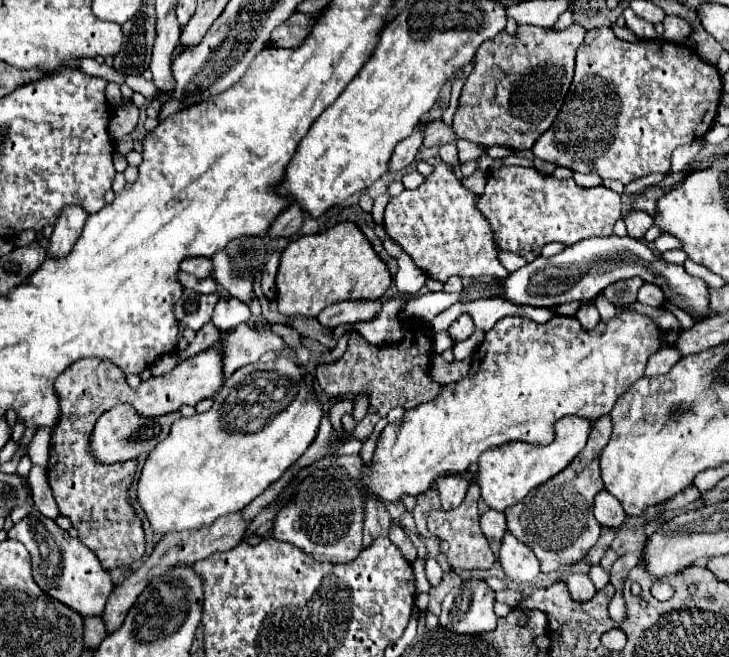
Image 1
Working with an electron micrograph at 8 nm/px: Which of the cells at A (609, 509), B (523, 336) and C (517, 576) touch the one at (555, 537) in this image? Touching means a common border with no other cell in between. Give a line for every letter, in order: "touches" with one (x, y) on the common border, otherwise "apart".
A: touches (592, 509)
B: touches (600, 417)
C: touches (530, 549)

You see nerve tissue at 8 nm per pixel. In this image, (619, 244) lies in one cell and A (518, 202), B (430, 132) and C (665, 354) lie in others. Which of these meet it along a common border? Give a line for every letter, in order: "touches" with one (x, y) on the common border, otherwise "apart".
A: touches (588, 238)
B: apart
C: apart

